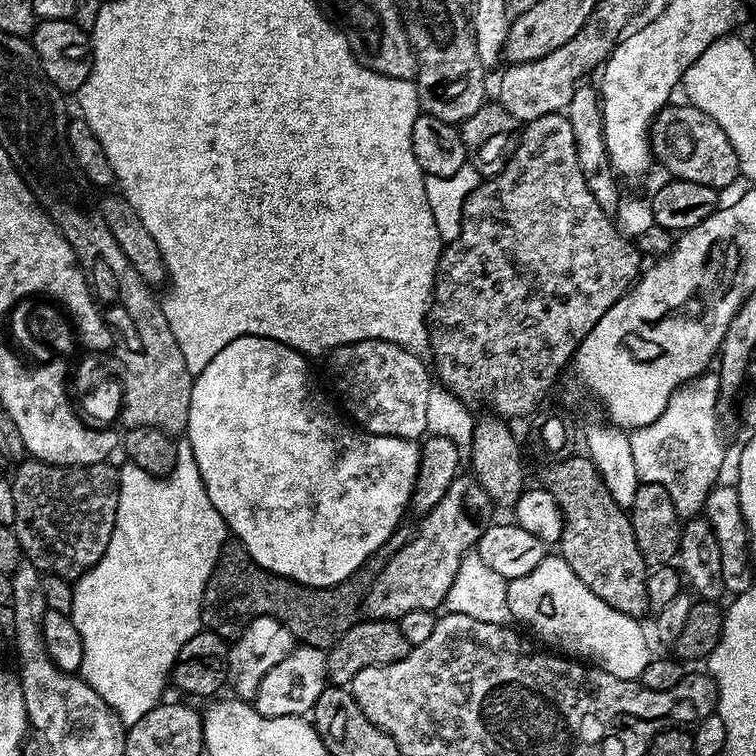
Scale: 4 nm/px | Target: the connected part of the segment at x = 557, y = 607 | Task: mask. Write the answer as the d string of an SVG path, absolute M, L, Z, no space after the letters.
M548 554L530 574L522 574L522 578L508 581L508 615L513 621L521 620L536 636L541 636L549 649L563 654L577 662L583 662L602 672L614 674L614 678L639 681L642 670L654 658L654 652L648 649L648 636L644 633L641 621L635 616L627 616L614 606L606 606L559 554Z

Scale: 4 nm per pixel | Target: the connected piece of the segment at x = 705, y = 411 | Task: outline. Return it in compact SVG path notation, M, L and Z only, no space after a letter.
M719 375L697 376L676 389L659 418L635 429L630 436L641 481L645 484L661 484L671 494L674 510L681 518L699 517L708 500L708 493L717 487L721 479L724 440L720 437L720 420L716 417L720 400Z

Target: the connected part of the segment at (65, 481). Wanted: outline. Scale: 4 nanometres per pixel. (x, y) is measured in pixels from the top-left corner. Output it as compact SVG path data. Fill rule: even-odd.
M28 458L15 469L16 477L13 475L10 480L14 494L14 522L11 527L20 543L23 559L42 574L58 575L75 582L82 572L87 572L102 558L114 530L120 497L120 473L110 465L105 462L85 468L63 468L60 464Z

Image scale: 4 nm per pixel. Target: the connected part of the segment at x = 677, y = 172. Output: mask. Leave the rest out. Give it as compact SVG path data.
M681 102L677 108L666 106L656 115L650 129L652 151L655 159L660 160L672 171L671 175L678 180L698 182L717 190L725 190L735 180L741 179L738 154L730 146L730 138L710 114Z

